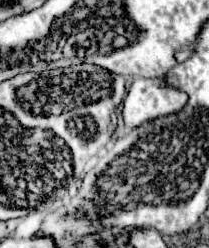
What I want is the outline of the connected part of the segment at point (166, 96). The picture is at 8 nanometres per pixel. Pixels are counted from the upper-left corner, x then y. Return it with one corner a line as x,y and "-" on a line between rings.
161,78
155,80
133,80
125,100
123,100
123,120
125,126
133,128
143,124
145,120
153,120
155,116
163,116
169,112
179,112
185,106
185,92
177,92
173,88
163,88

